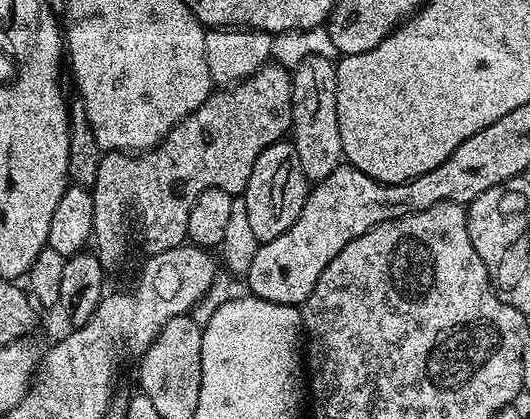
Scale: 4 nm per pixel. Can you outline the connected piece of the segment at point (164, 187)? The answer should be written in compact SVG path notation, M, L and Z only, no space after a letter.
M272 60L244 82L219 88L212 92L189 116L185 116L158 146L139 153L107 152L97 168L97 180L89 187L93 196L93 250L98 254L104 271L111 272L123 262L127 254L127 209L131 202L139 217L139 234L148 255L160 254L187 242L189 211L193 200L209 188L221 188L232 196L242 195L249 184L249 175L257 156L275 142L284 141L291 128L291 76L292 71Z

